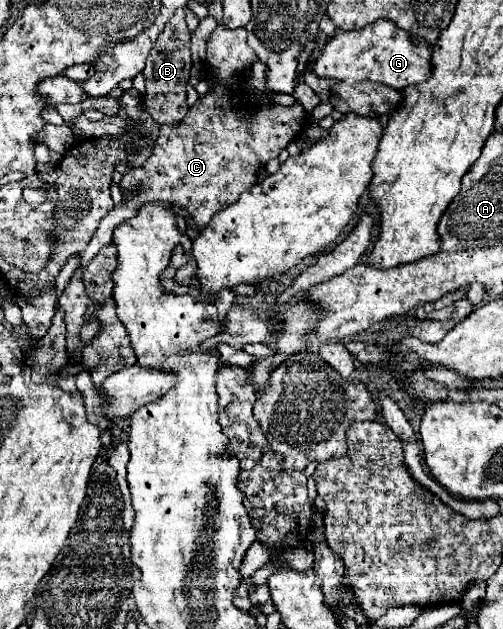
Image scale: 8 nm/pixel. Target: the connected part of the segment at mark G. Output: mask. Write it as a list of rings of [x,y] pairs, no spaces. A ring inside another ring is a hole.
[[[376,20],[368,28],[356,32],[340,32],[330,38],[322,54],[314,60],[312,72],[318,78],[328,78],[334,82],[380,82],[396,90],[404,90],[408,84],[418,84],[430,78],[430,58],[432,48],[424,42],[420,46],[412,44],[408,32],[396,28],[390,20]]]

